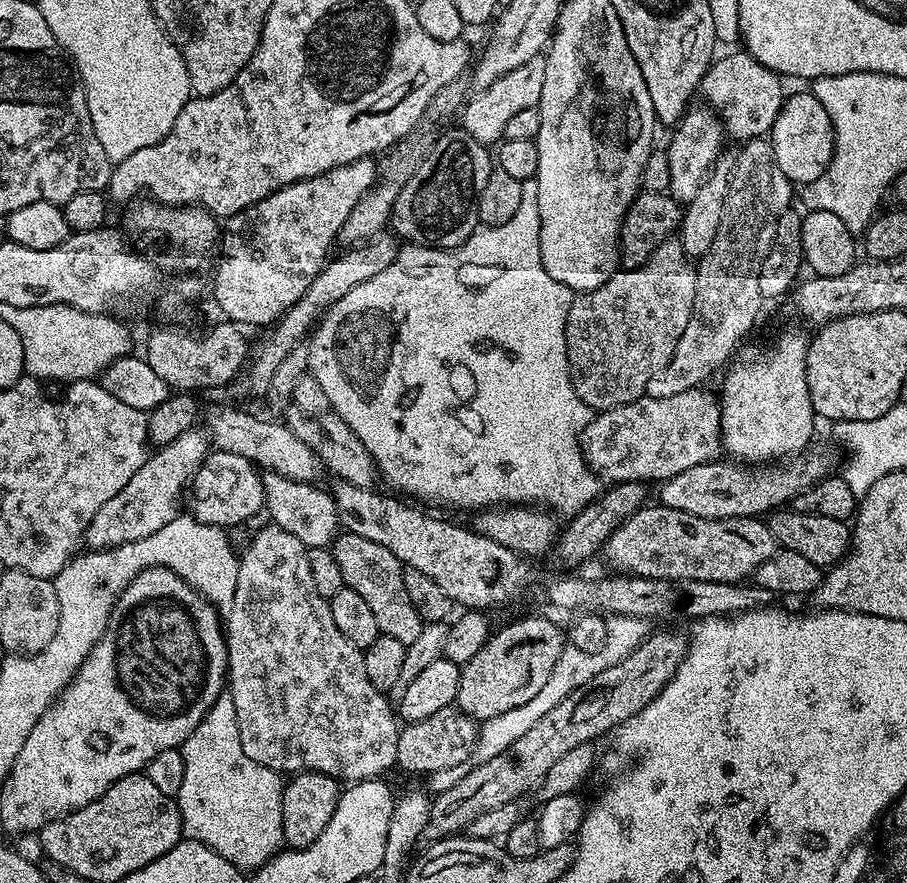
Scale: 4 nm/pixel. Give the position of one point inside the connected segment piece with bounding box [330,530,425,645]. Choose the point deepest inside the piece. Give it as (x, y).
(378, 575)

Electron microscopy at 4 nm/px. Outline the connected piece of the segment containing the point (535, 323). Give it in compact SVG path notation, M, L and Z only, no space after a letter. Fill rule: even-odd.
M525 180L522 186L522 206L518 206L518 214L514 214L514 218L510 222L506 222L503 228L486 228L481 227L478 234L474 234L467 243L461 245L455 250L439 250L437 248L424 248L420 244L408 244L401 247L400 253L394 258L394 262L390 262L390 266L386 266L386 270L382 270L382 274L374 274L374 278L370 278L366 284L354 286L354 290L350 290L350 294L346 298L342 298L337 304L329 308L323 315L323 321L327 322L348 322L348 324L356 324L356 328L352 328L354 334L362 334L368 336L368 352L360 352L358 356L348 360L348 366L340 370L338 376L322 382L322 386L326 388L326 398L328 399L331 411L342 417L346 422L346 426L350 426L354 430L354 434L358 434L358 438L362 438L362 442L367 444L372 460L376 463L376 470L381 481L385 480L392 489L397 493L403 494L405 497L412 498L414 495L420 500L429 500L430 503L436 504L441 500L444 504L449 504L452 508L472 508L471 510L483 510L491 508L497 504L500 506L543 506L545 509L553 510L557 508L560 512L565 512L565 517L571 518L580 512L587 504L591 503L600 496L602 492L602 481L595 472L589 468L584 461L584 454L578 447L578 437L586 430L587 424L592 421L594 415L593 409L587 408L586 402L582 402L582 398L576 396L574 386L571 384L570 370L568 369L568 359L566 358L566 314L568 313L568 305L570 303L570 293L566 286L561 284L553 284L550 277L544 275L544 267L542 266L542 258L540 257L540 219L538 218L538 186L535 180Z

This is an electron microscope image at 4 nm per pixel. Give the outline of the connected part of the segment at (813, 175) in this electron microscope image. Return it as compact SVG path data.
M811 90L796 92L787 97L774 122L770 133L770 143L774 150L774 158L778 162L778 170L786 174L793 185L803 186L814 182L826 170L830 158L834 154L834 134L830 114L818 102Z

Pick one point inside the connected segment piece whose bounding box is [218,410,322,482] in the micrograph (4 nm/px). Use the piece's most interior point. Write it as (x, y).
(273, 447)

